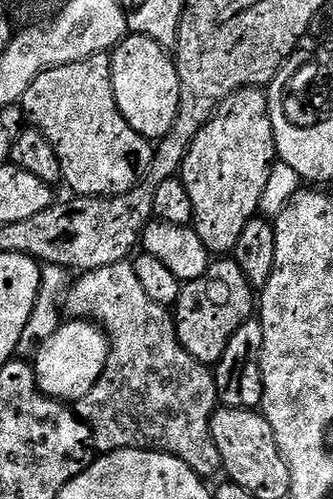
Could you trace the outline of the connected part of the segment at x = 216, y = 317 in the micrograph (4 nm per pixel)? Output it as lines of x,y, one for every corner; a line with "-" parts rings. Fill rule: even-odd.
185,283
180,291
179,302
174,308
176,343
185,348
200,364
215,366
220,363
222,354
231,340
235,329
243,329
248,316
248,304
244,300
236,300
232,288
228,284
216,284
212,294
205,294
207,283

